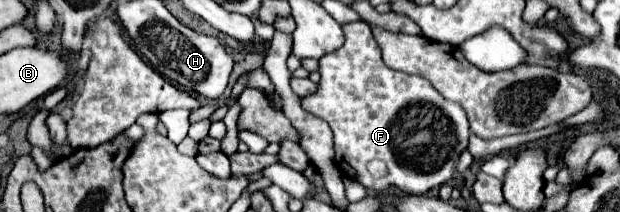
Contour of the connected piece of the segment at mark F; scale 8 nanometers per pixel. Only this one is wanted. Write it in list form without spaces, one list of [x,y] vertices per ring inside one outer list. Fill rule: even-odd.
[[[365,21],[347,23],[347,25],[343,25],[343,31],[345,31],[345,43],[343,43],[343,47],[339,47],[335,53],[329,53],[329,55],[325,55],[325,57],[319,59],[321,81],[319,81],[317,91],[311,93],[311,95],[307,95],[307,97],[301,97],[301,107],[303,107],[307,113],[311,113],[311,115],[315,115],[315,117],[319,117],[319,119],[323,119],[323,121],[329,123],[329,127],[331,127],[331,131],[333,131],[335,163],[337,163],[339,171],[341,171],[345,177],[351,177],[351,179],[359,181],[365,189],[377,191],[377,193],[385,193],[385,191],[389,191],[391,187],[397,187],[399,193],[403,193],[403,195],[423,195],[423,193],[427,193],[427,191],[433,189],[433,187],[441,187],[443,183],[447,183],[447,181],[453,177],[453,171],[455,171],[455,163],[457,163],[457,159],[459,159],[459,153],[461,153],[463,149],[467,149],[469,123],[467,123],[465,111],[463,111],[457,103],[447,101],[445,97],[441,97],[441,95],[433,89],[433,85],[431,85],[427,79],[417,77],[417,75],[407,75],[407,73],[403,73],[403,71],[393,71],[393,69],[389,69],[389,67],[383,63],[381,49],[379,49],[379,45],[377,45],[377,41],[375,41],[375,37],[373,37],[373,31],[371,31],[371,25],[369,25],[369,23],[365,23]],[[449,151],[453,151],[453,171],[449,171]]]

